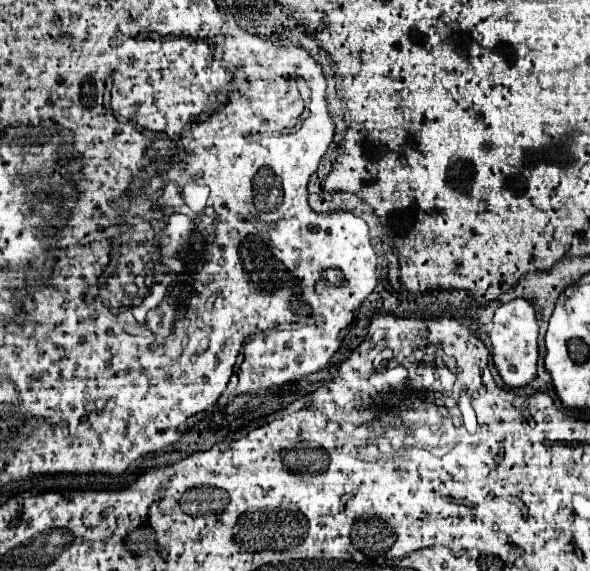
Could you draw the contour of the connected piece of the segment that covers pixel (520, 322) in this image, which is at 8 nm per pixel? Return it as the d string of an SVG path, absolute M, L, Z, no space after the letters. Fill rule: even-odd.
M518 297L496 309L492 319L490 341L492 341L492 359L504 385L508 385L510 389L516 389L516 387L528 385L536 377L538 323L536 323L534 307L526 299Z

